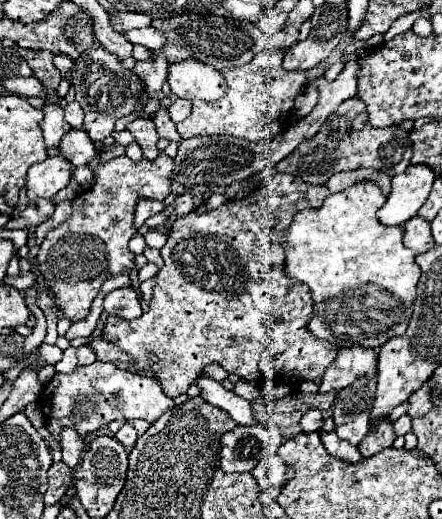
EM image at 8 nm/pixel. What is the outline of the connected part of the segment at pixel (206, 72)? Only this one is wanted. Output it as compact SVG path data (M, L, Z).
M200 60L170 64L168 84L172 94L186 100L218 100L226 90L222 74Z

